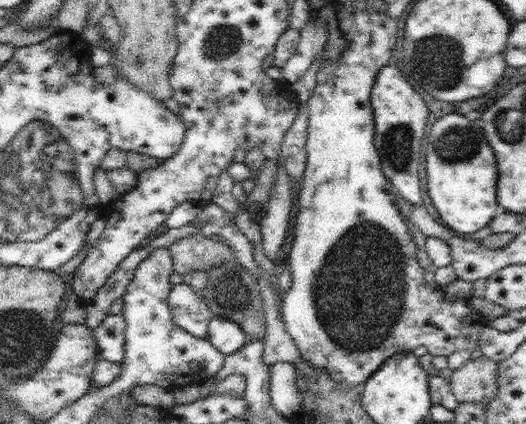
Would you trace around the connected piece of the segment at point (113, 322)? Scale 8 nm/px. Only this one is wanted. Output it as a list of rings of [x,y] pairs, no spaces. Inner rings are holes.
[[[108,314],[93,331],[100,357],[111,363],[120,364],[124,360],[125,317],[123,314]]]

